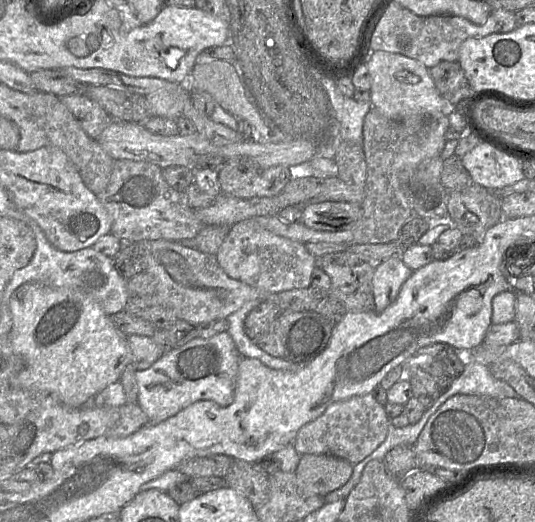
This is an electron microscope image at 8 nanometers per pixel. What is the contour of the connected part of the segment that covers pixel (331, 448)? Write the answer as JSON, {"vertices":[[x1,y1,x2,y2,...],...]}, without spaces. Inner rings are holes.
{"vertices":[[371,394,355,396,330,405,314,421,304,425,298,432,293,446,300,455,327,455,358,464,383,443,388,433,389,418,384,406]]}

